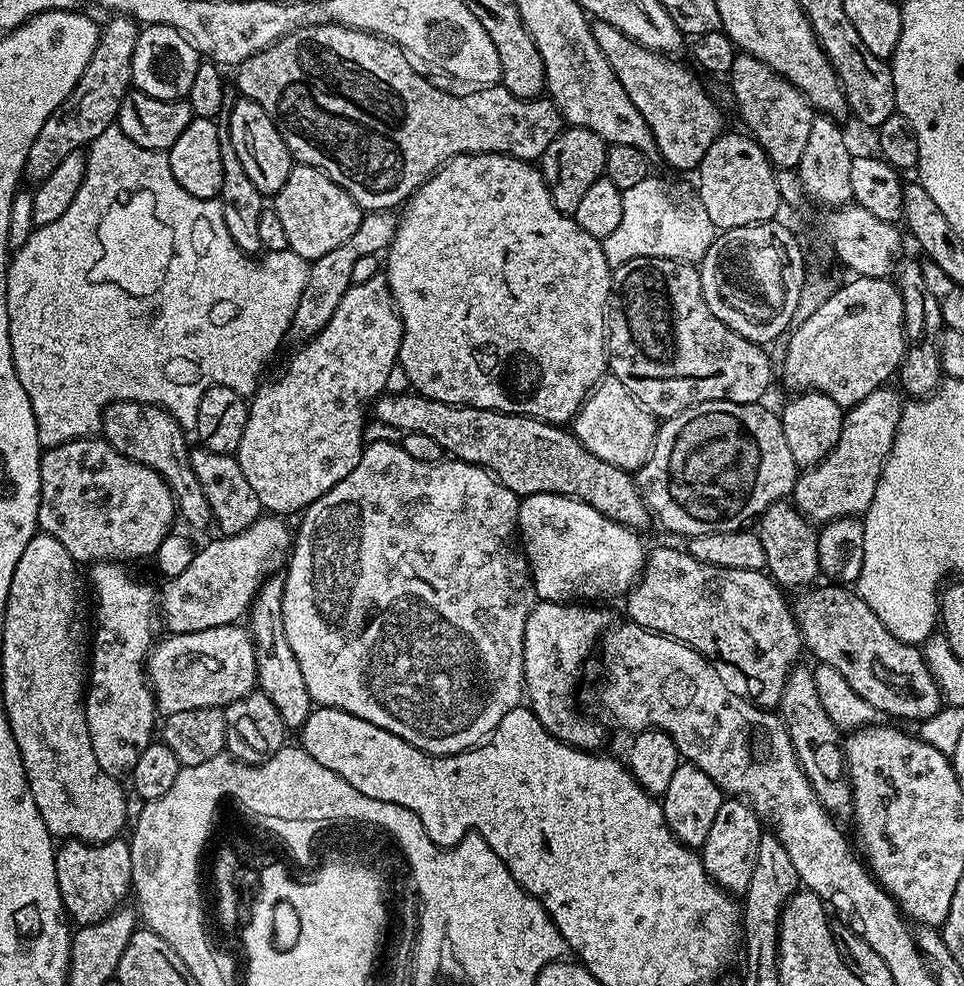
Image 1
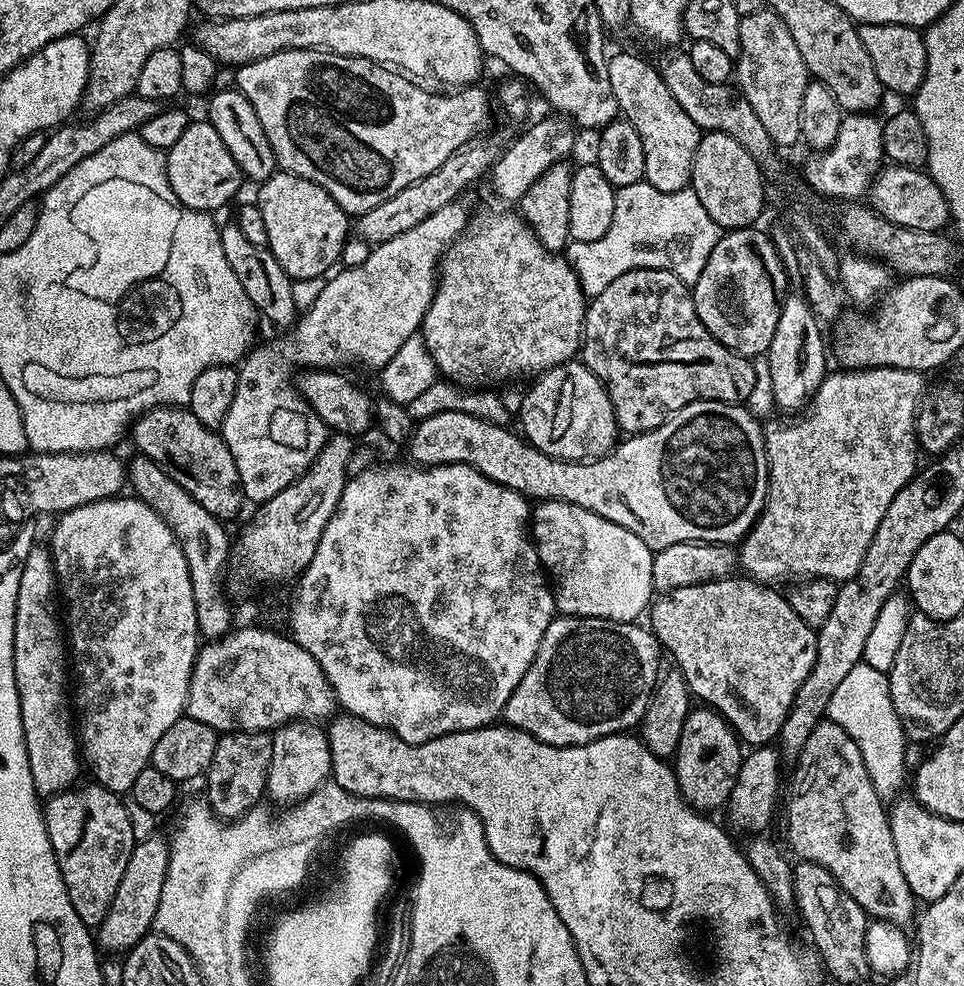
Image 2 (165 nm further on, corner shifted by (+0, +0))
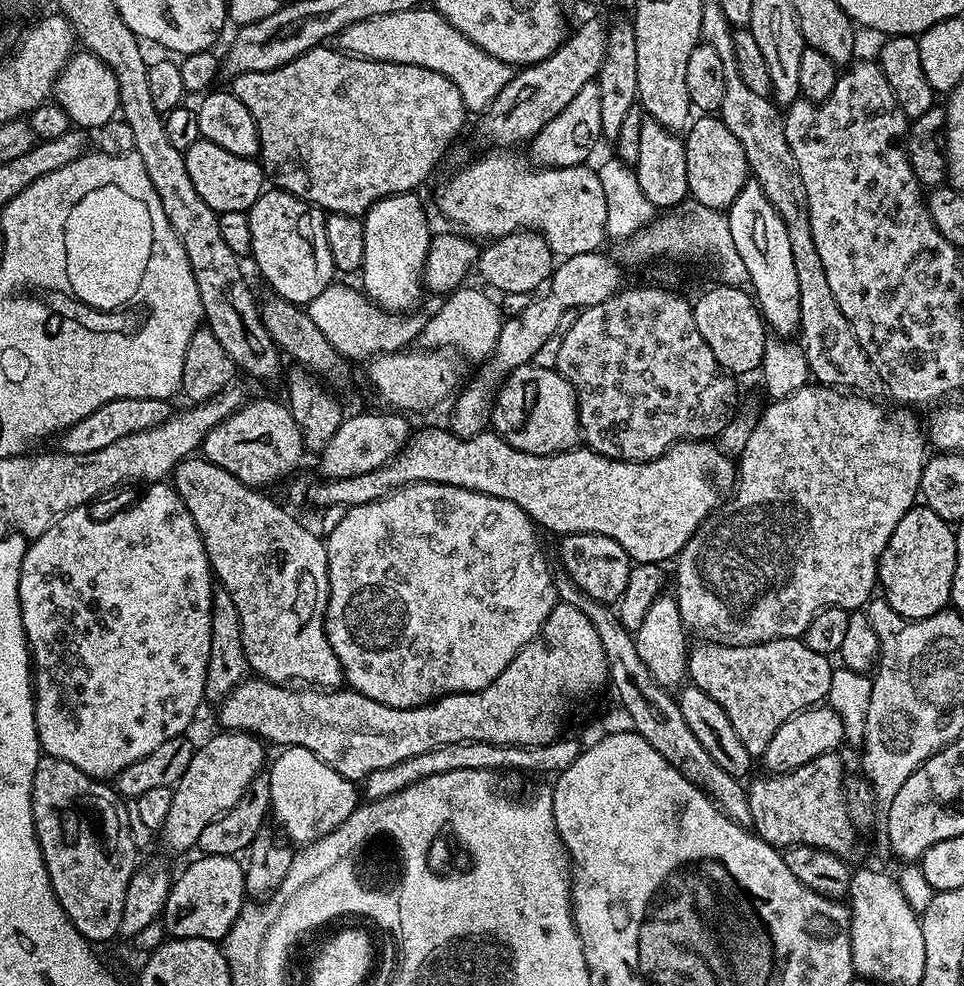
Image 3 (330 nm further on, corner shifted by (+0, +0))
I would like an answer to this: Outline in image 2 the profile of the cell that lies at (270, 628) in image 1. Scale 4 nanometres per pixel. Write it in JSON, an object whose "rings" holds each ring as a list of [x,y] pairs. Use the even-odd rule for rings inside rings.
{"rings":[[[288,721],[271,735],[270,770],[265,793],[272,801],[291,806],[311,794],[329,779],[332,755],[327,733],[311,721]]]}

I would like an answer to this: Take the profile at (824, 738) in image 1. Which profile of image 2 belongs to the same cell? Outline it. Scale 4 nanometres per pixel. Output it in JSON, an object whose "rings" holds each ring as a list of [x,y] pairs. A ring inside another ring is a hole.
{"rings":[[[826,718],[814,726],[814,734],[810,734],[794,768],[796,773],[792,776],[792,789],[786,792],[788,809],[784,812],[787,847],[792,847],[800,860],[809,860],[830,870],[838,886],[842,886],[842,890],[846,890],[846,894],[850,894],[850,898],[854,898],[854,902],[858,902],[858,906],[862,906],[873,921],[911,925],[918,912],[918,901],[902,875],[902,866],[898,866],[898,850],[894,850],[894,834],[890,834],[889,809],[878,798],[874,782],[870,782],[870,774],[866,774],[862,753],[858,746],[854,746],[854,738],[850,738],[842,726]]]}

